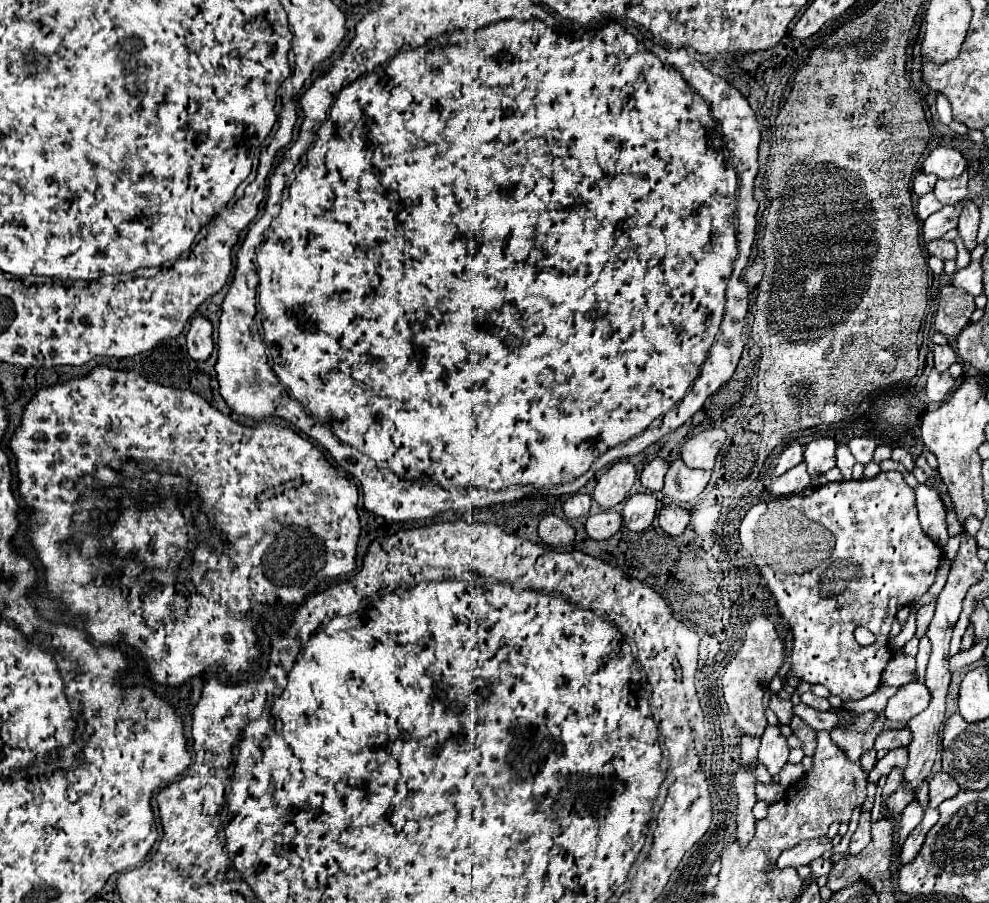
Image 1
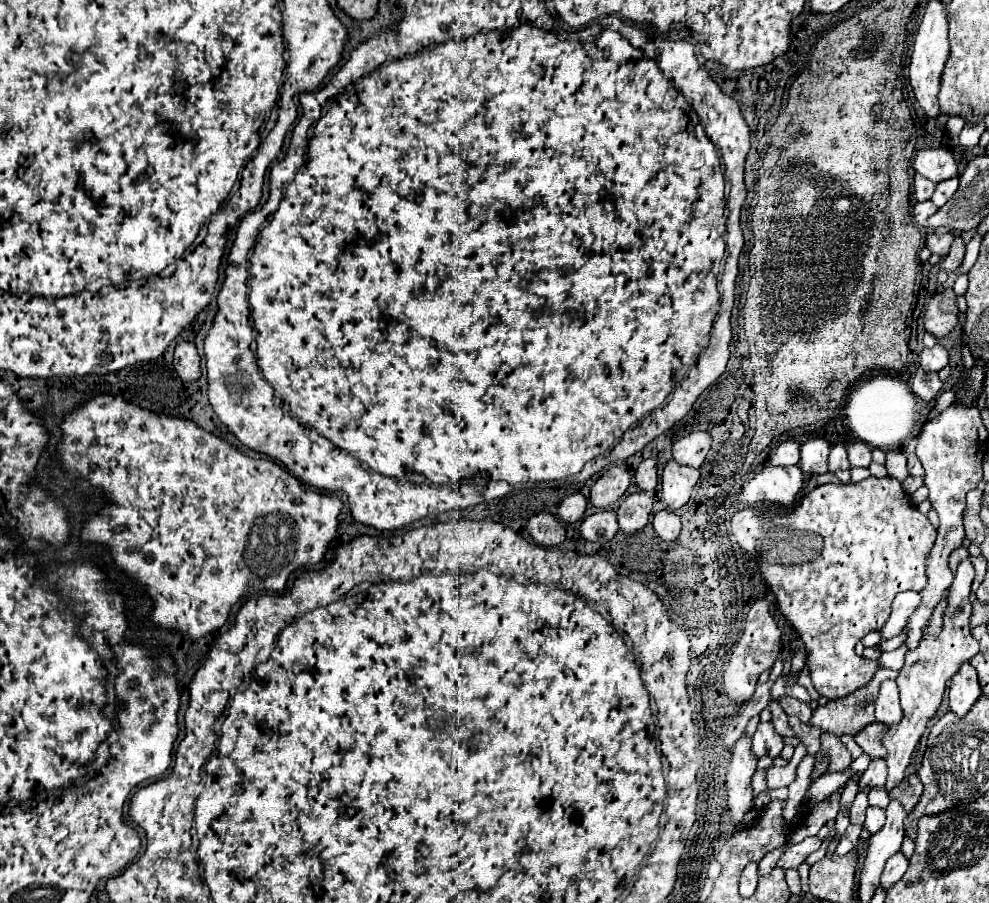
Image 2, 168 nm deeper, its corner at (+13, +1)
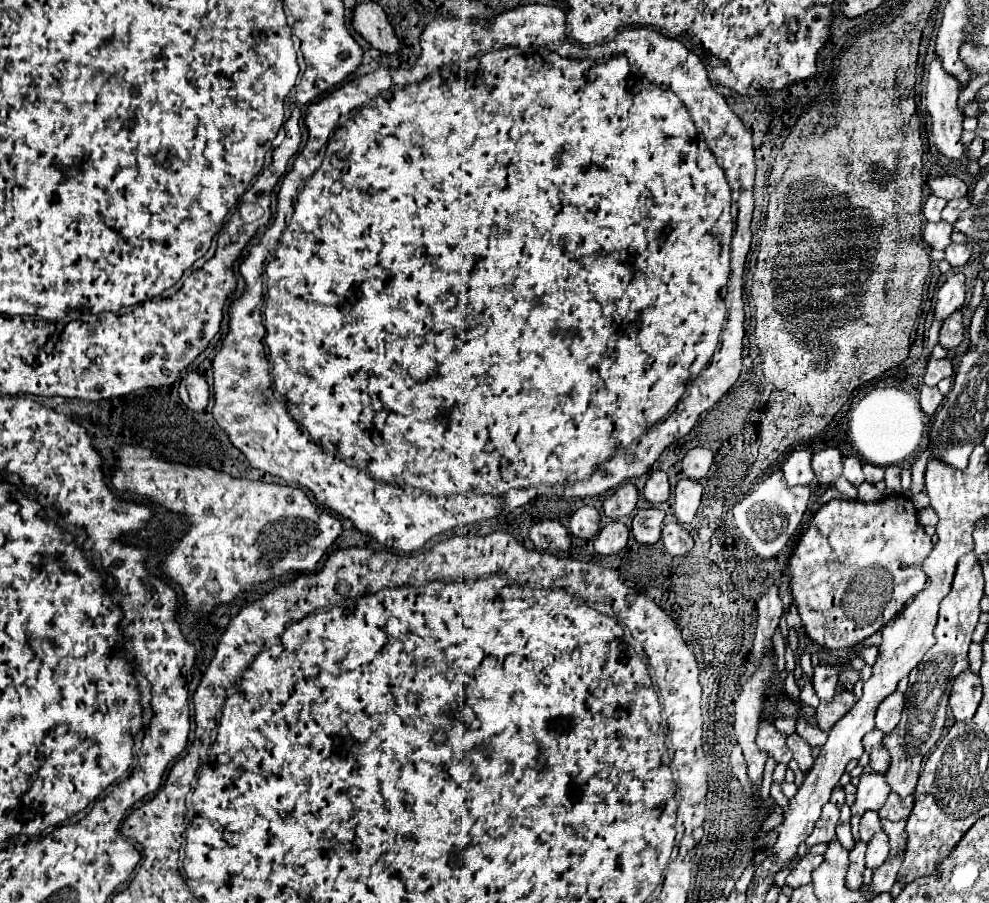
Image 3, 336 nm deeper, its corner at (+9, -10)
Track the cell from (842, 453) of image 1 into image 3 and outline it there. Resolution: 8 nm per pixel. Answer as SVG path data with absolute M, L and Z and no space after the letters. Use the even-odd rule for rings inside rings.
M848 456L844 458L844 470L842 470L842 476L854 484L854 486L860 486L864 482L864 474L862 474L862 460L858 456Z

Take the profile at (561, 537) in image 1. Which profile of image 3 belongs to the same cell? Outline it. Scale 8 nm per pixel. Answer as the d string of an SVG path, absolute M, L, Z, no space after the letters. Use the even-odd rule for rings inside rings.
M544 520L530 528L530 540L544 552L566 552L570 548L568 530L556 520Z

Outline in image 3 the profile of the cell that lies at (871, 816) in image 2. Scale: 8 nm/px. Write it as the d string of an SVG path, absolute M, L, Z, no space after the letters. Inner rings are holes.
M884 832L874 834L874 838L868 842L868 852L866 852L866 866L876 868L886 856L888 856L888 836Z

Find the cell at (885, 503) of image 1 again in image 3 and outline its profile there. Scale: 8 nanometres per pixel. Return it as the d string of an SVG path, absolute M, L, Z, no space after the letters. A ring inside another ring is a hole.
M890 494L878 502L860 502L836 498L820 506L808 522L808 530L798 538L788 562L790 592L806 634L830 650L852 648L894 620L910 598L926 588L928 576L920 570L922 558L932 550L932 540L916 518L910 498Z

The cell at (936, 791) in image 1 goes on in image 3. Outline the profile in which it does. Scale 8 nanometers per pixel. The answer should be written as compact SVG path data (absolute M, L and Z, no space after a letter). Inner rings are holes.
M892 792L878 814L880 814L880 818L888 818L888 820L908 820L908 816L912 812L912 804L914 804L914 796L912 794L902 800L900 796L896 796Z

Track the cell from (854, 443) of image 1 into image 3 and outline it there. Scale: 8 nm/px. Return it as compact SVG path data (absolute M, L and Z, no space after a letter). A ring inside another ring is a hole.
M864 462L862 470L864 470L864 476L866 476L866 482L870 482L870 484L876 484L884 478L884 468L882 466L874 466L874 464Z

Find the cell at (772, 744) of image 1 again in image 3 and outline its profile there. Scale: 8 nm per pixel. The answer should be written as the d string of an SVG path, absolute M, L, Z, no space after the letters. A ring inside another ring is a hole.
M760 724L756 744L768 756L772 756L778 764L788 764L792 760L792 752L786 746L786 734L780 734L772 724Z

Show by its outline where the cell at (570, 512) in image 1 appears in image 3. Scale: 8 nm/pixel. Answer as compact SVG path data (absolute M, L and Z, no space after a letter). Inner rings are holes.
M582 506L570 518L570 532L578 538L594 538L600 528L600 514L592 506Z

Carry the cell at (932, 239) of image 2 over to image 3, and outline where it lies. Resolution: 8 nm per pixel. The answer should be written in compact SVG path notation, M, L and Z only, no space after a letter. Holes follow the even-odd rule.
M950 244L950 246L944 250L948 264L954 266L954 268L964 266L964 264L968 262L968 258L970 258L970 252L972 252L972 250L970 250L968 246L964 246L964 244Z

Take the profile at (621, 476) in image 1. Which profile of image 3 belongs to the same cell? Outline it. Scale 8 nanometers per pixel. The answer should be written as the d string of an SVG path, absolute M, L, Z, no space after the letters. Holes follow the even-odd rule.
M622 484L620 488L614 490L614 494L610 494L604 500L604 514L610 518L620 518L620 516L628 516L638 500L638 490L634 484Z

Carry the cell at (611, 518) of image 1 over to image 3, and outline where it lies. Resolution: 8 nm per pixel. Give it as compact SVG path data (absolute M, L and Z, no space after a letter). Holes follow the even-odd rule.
M610 522L594 538L594 550L598 554L606 554L606 556L616 554L626 546L628 536L630 536L630 532L622 522Z

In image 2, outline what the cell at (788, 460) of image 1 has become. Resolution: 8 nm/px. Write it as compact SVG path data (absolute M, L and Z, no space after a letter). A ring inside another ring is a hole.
M784 441L782 445L778 445L778 449L770 455L770 463L772 465L798 465L800 461L800 445L796 441Z

